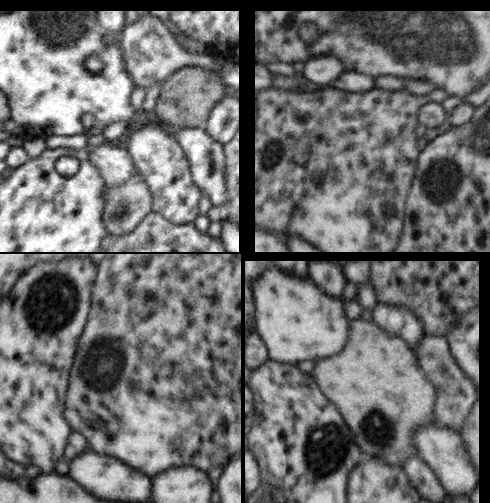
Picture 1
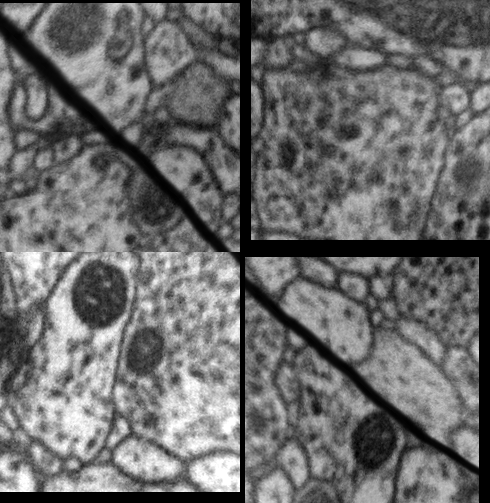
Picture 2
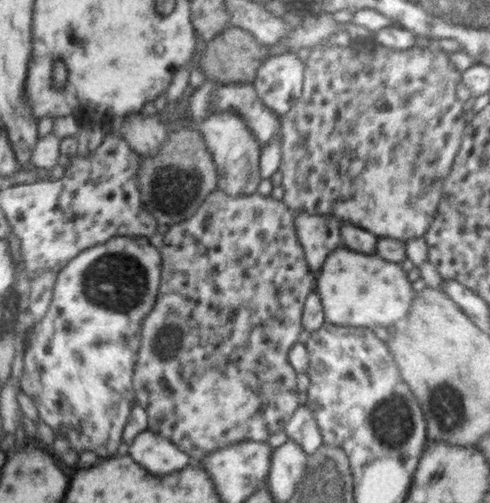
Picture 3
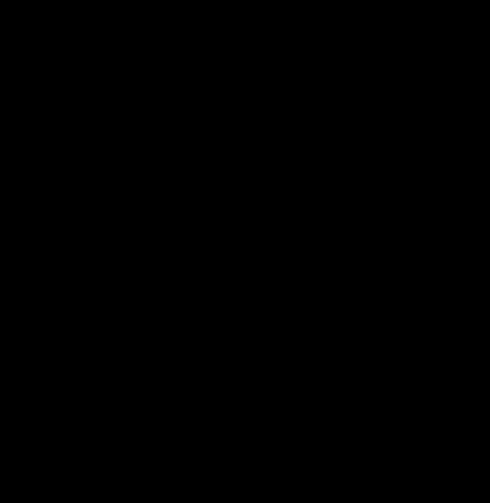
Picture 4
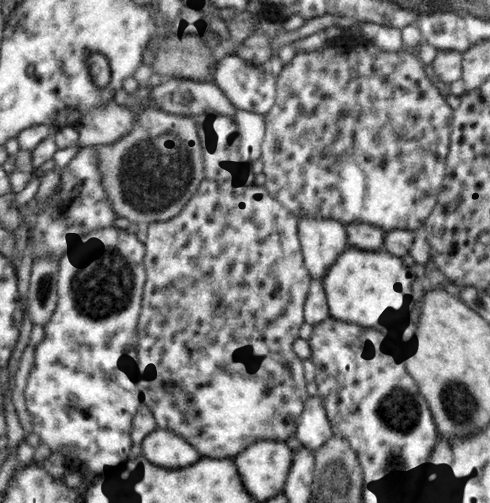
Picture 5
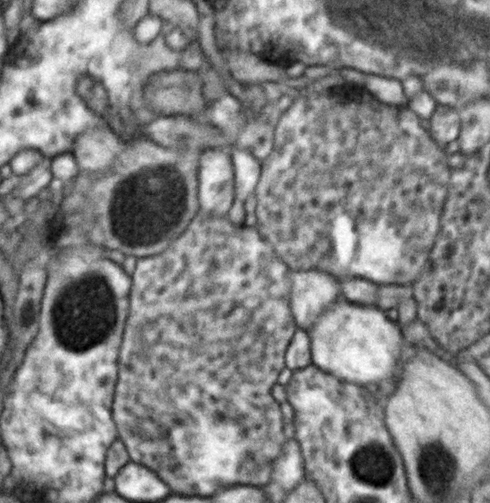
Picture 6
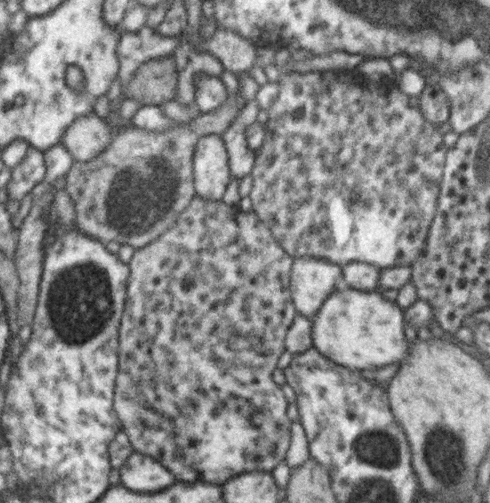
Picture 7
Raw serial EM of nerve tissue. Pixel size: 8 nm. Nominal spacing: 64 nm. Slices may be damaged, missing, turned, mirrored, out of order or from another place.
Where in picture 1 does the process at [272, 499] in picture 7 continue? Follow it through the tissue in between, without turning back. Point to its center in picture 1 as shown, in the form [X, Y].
[184, 493]

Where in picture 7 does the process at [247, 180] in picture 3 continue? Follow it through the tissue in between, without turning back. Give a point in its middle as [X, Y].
[212, 170]

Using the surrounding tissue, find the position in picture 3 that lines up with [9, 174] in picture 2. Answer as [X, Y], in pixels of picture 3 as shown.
[38, 158]

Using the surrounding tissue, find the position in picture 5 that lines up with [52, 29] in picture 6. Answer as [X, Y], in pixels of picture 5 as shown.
[47, 2]

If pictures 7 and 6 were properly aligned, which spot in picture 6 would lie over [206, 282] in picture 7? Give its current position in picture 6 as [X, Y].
[208, 294]

